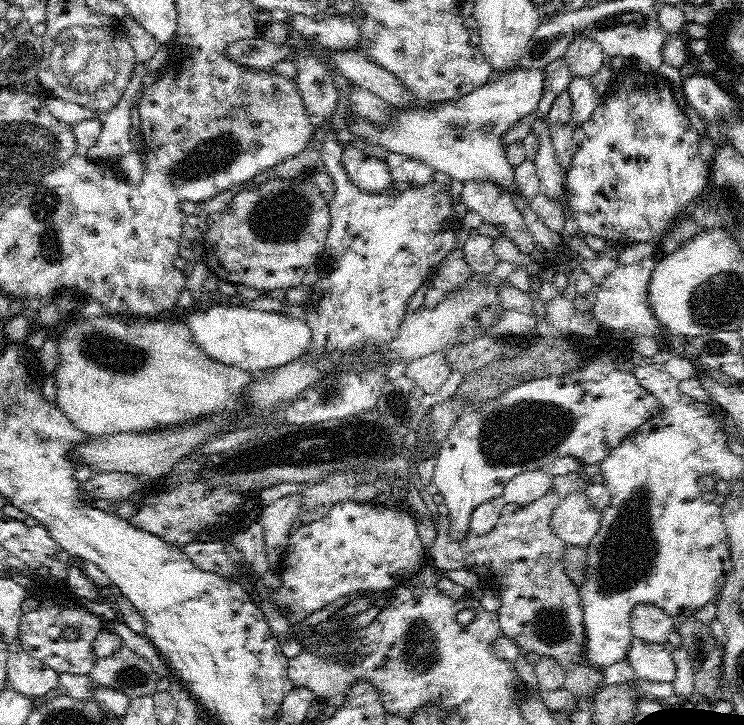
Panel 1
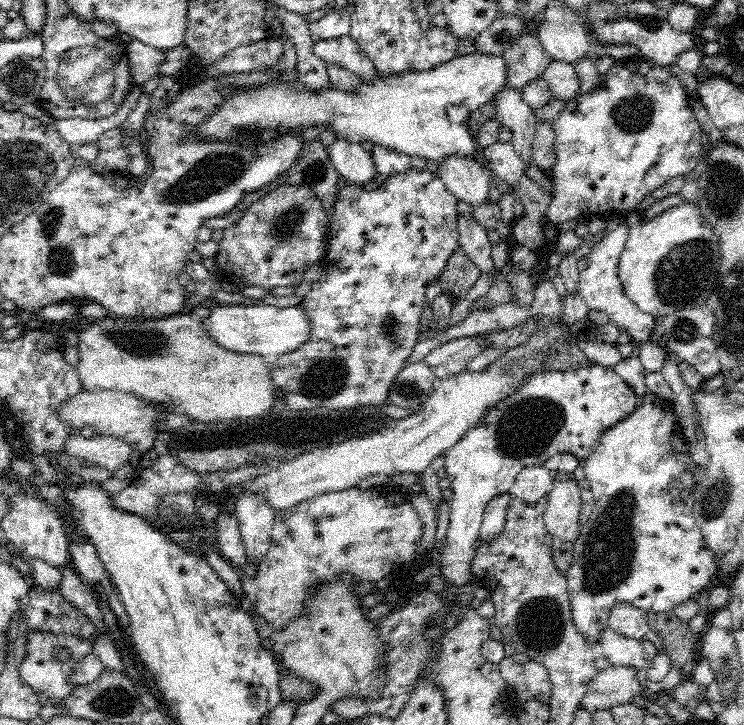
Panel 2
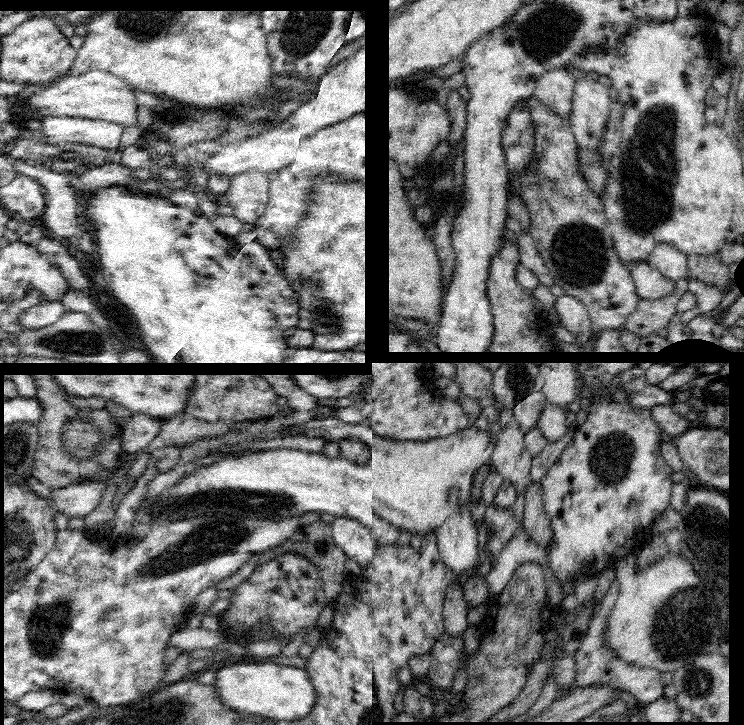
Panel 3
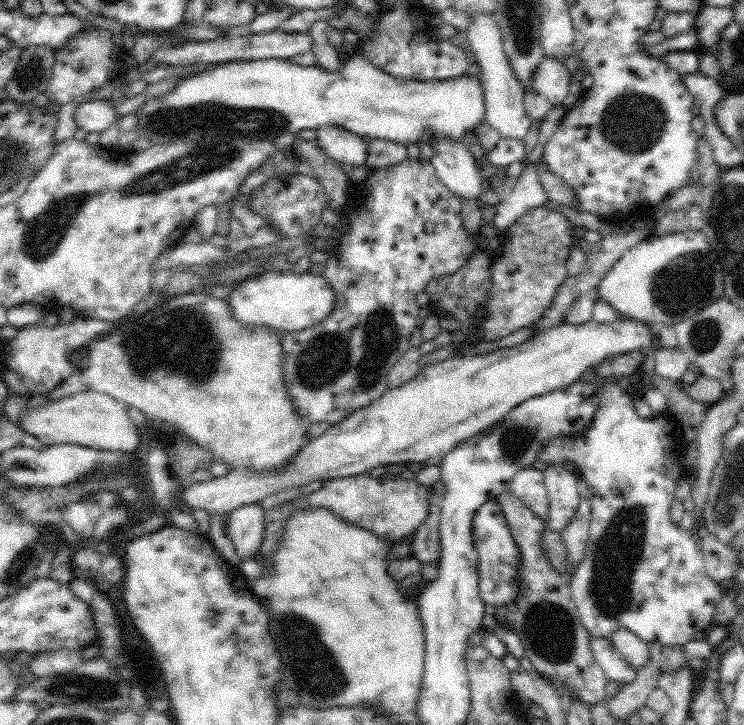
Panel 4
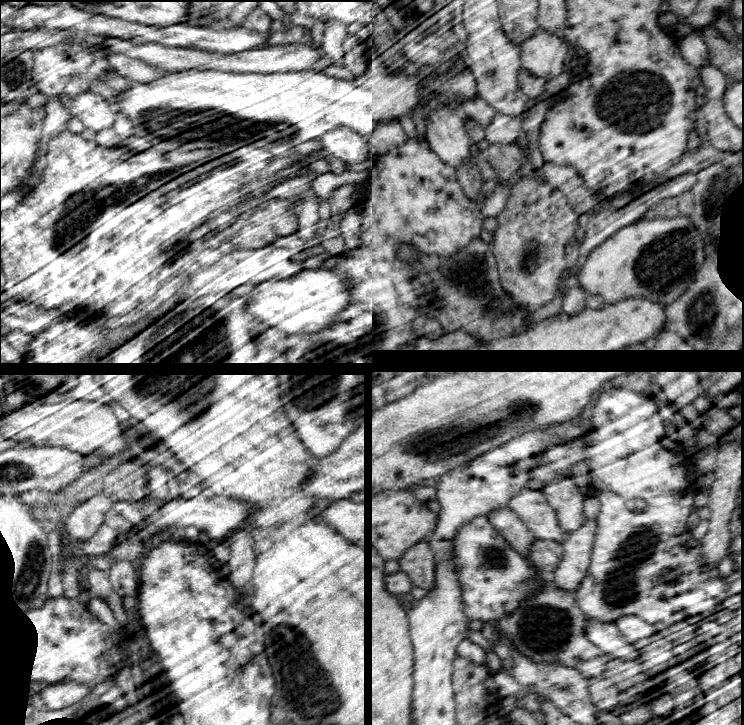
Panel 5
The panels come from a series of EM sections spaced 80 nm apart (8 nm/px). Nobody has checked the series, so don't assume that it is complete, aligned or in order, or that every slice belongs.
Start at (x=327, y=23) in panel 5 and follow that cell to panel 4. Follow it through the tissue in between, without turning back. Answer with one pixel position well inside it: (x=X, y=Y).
(x=325, y=55)

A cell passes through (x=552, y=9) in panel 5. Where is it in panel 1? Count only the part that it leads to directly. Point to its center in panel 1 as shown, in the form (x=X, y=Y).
(x=583, y=57)

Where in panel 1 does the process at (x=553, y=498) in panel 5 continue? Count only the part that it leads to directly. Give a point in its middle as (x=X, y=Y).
(x=577, y=524)

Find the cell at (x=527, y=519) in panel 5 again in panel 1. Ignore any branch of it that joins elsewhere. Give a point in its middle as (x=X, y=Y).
(x=527, y=487)

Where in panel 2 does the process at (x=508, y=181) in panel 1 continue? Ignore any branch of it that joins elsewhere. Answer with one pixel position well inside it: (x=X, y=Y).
(x=412, y=113)

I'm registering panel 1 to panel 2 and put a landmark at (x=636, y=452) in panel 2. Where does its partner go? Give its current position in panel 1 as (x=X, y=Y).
(x=661, y=444)

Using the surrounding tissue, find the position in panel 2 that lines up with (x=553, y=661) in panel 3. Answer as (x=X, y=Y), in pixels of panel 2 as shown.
(x=566, y=280)

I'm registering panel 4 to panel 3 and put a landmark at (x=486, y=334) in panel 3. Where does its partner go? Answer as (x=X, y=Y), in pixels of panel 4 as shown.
(x=458, y=705)

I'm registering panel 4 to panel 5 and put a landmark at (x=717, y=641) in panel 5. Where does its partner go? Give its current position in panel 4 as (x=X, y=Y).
(x=704, y=666)

